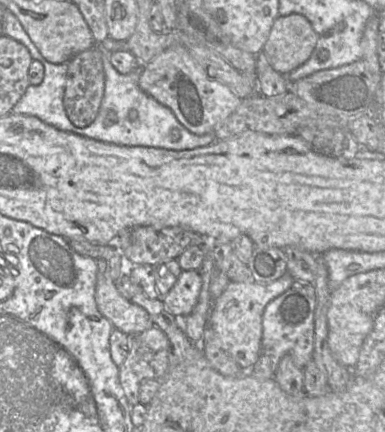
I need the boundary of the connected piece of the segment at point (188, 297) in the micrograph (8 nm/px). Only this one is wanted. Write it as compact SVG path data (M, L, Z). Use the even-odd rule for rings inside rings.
M183 270L169 293L164 296L164 303L170 313L177 317L186 317L196 306L202 288L202 278L197 270Z

